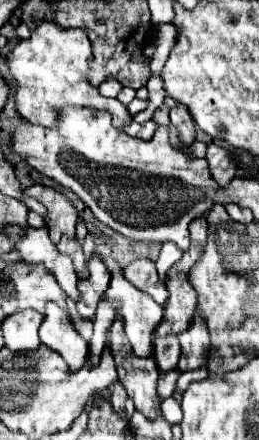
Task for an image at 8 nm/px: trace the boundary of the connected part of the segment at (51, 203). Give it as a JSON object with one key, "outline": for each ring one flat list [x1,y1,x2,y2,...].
{"outline":[[32,185,32,187,24,189,24,193,38,199,46,207,48,233,54,243,58,243,62,235,74,237,78,215,76,215,76,209,72,207,72,203,62,193,52,191,50,187,44,187,44,185]]}

